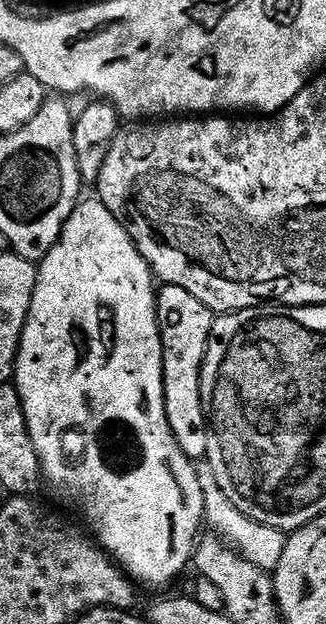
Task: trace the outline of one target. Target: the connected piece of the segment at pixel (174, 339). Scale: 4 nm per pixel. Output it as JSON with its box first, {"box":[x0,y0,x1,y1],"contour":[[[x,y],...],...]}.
{"box":[158,285,214,459],"contour":[[[164,285],[158,293],[158,316],[164,339],[164,406],[170,431],[185,455],[193,459],[207,458],[210,453],[210,417],[206,412],[206,389],[204,393],[204,356],[208,353],[208,340],[212,337],[214,314],[182,287]]]}

